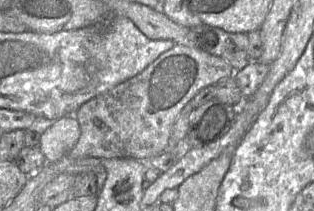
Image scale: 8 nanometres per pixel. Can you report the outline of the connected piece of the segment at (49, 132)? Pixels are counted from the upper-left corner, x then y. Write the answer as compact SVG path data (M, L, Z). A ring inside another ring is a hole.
M66 116L56 120L40 135L39 149L47 163L59 161L77 143L80 127L75 116Z

